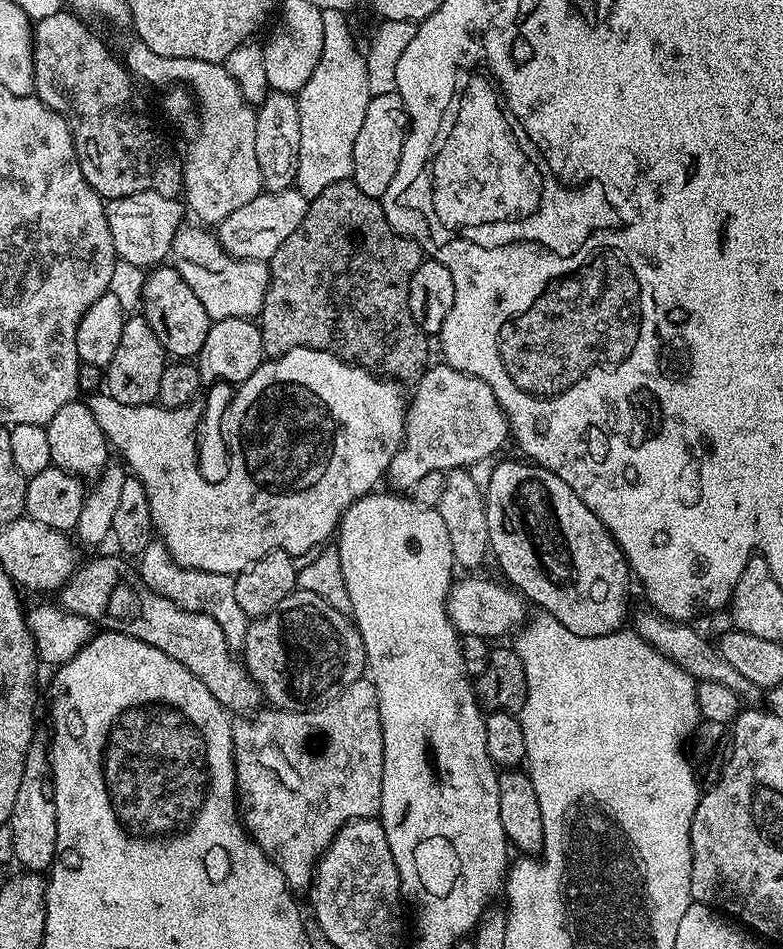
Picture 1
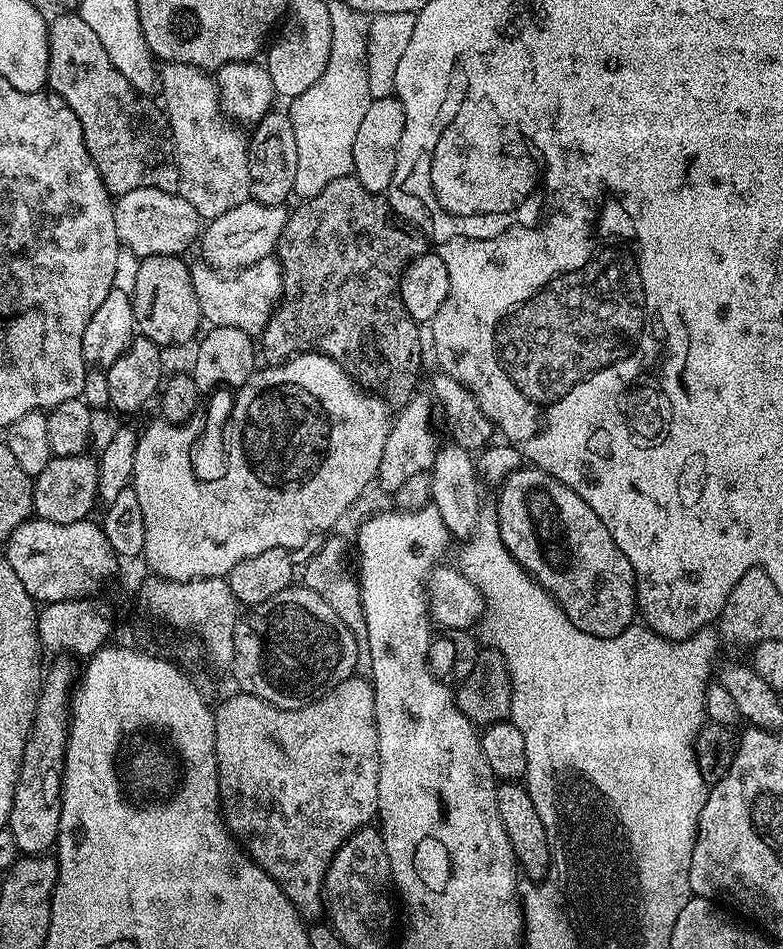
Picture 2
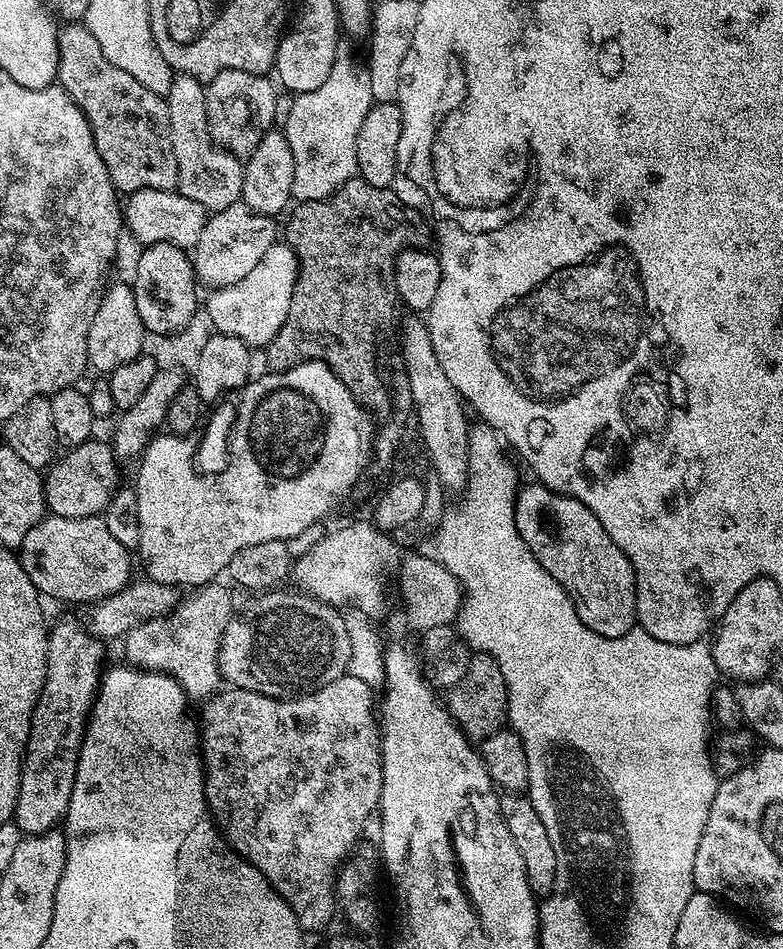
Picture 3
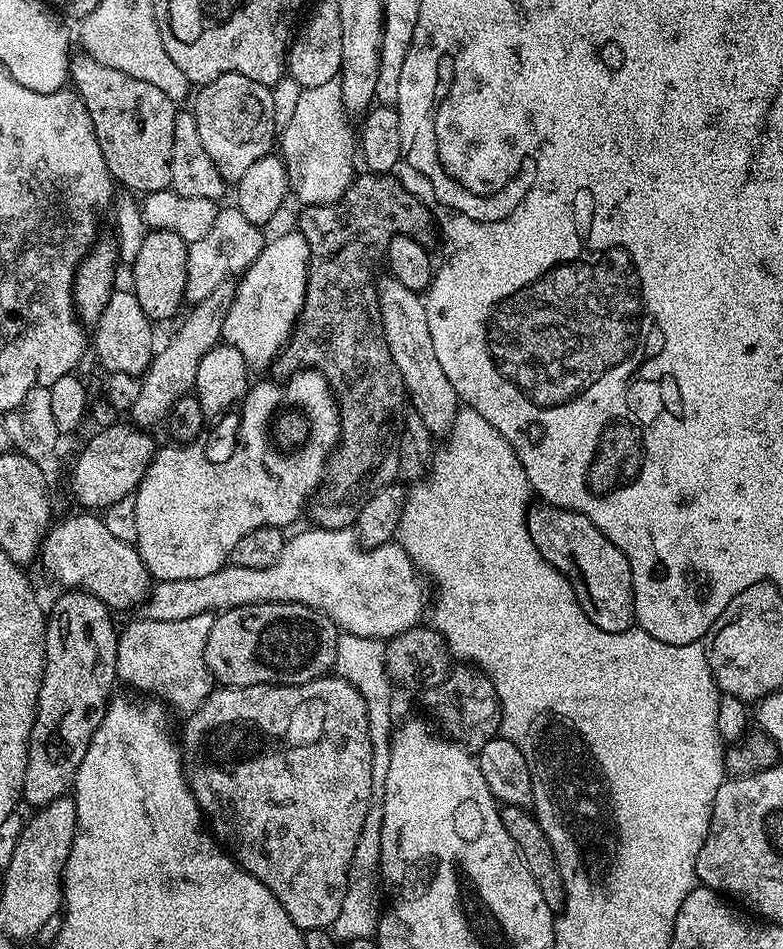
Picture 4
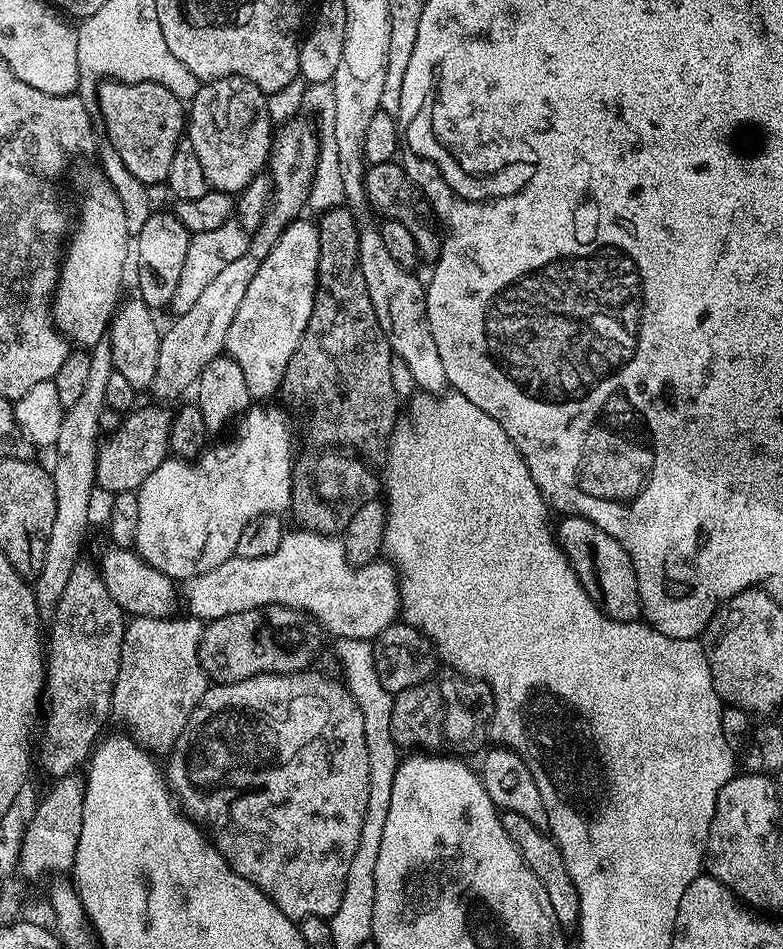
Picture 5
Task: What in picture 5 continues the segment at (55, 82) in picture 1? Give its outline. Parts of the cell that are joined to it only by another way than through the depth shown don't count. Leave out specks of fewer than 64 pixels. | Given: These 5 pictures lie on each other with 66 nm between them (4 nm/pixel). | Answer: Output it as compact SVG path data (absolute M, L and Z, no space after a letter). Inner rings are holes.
M104 80L99 88L100 116L108 131L107 143L138 182L163 185L186 132L185 105L166 86L154 82L124 84L120 80Z

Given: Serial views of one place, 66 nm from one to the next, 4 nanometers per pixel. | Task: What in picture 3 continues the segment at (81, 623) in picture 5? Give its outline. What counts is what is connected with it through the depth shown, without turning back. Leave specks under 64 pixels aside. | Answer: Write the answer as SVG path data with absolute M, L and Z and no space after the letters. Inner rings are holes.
M62 620L56 625L53 623L48 633L46 682L34 706L24 761L20 767L20 789L14 813L14 822L24 836L40 836L43 832L53 831L68 812L70 794L76 781L78 754L84 744L84 730L92 715L96 691L106 668L105 645L89 635L81 625L80 628Z

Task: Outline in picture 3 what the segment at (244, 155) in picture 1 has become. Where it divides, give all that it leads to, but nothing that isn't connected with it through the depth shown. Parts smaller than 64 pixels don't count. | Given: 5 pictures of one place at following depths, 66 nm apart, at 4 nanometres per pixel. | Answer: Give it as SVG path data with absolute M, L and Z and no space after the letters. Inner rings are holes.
M176 74L166 99L170 109L170 146L174 150L174 162L178 162L176 188L211 214L241 203L244 165L241 157L233 156L212 141L206 118L204 89L205 85L193 76Z

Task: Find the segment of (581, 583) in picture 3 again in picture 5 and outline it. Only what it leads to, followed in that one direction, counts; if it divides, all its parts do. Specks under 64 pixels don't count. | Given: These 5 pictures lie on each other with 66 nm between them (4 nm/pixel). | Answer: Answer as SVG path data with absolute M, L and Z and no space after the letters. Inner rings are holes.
M564 516L560 529L554 535L564 552L564 557L572 563L578 582L586 590L593 602L611 620L640 620L642 609L638 594L638 578L630 562L630 554L606 530L598 530L594 522L581 516Z

